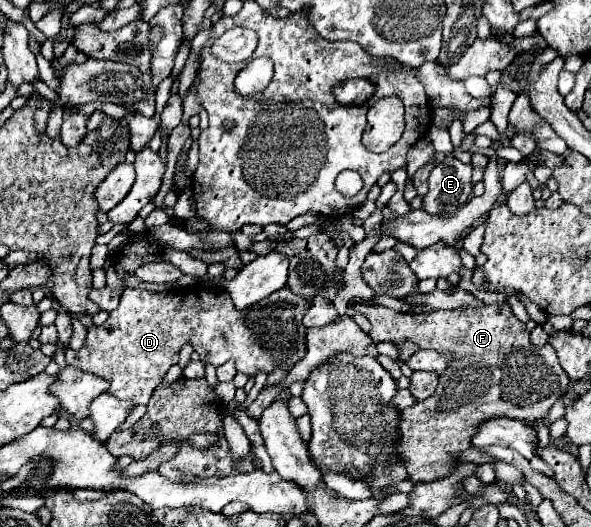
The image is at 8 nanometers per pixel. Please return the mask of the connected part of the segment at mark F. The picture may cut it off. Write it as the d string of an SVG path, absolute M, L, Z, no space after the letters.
M360 303L354 305L358 313L364 311L366 319L372 323L370 337L374 341L392 341L400 345L403 362L408 361L412 354L422 349L442 351L446 355L454 355L454 363L446 369L446 375L440 375L438 389L426 401L416 403L400 413L400 439L398 439L398 455L406 461L408 475L412 481L434 481L450 475L460 461L454 459L456 453L464 453L472 447L470 439L474 431L486 421L498 415L508 419L520 419L524 423L538 423L550 425L548 411L552 405L566 395L570 385L570 377L562 371L556 351L550 343L544 347L536 347L530 343L530 333L526 325L512 313L508 303L494 303L482 307L460 307L460 309L446 309L446 311L432 311L432 313L398 313L386 307L362 307Z

